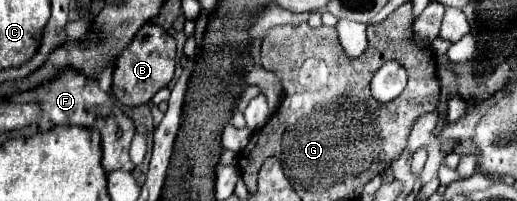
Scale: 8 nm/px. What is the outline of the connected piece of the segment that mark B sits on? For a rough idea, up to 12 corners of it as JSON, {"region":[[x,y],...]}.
{"region":[[146,22],[116,58],[112,92],[148,104],[176,68],[176,40]]}

